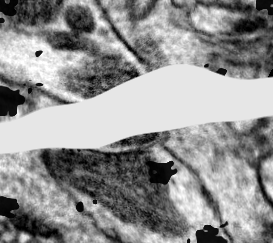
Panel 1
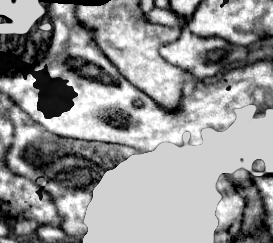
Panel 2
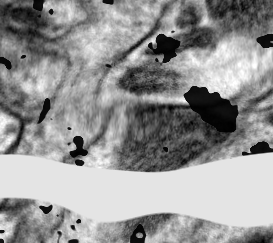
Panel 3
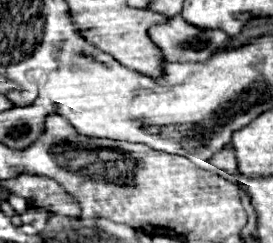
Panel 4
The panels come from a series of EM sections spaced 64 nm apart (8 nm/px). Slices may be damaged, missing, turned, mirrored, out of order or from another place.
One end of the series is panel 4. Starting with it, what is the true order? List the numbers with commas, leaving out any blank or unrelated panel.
4, 2, 3, 1

